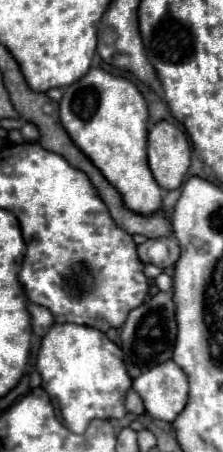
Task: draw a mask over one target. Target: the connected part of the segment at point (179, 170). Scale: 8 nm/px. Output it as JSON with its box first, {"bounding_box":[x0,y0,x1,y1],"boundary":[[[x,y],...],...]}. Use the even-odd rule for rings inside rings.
{"bounding_box":[148,122,190,190],"boundary":[[[170,122],[154,124],[148,134],[148,162],[156,182],[164,190],[180,188],[190,166],[186,134]]]}

